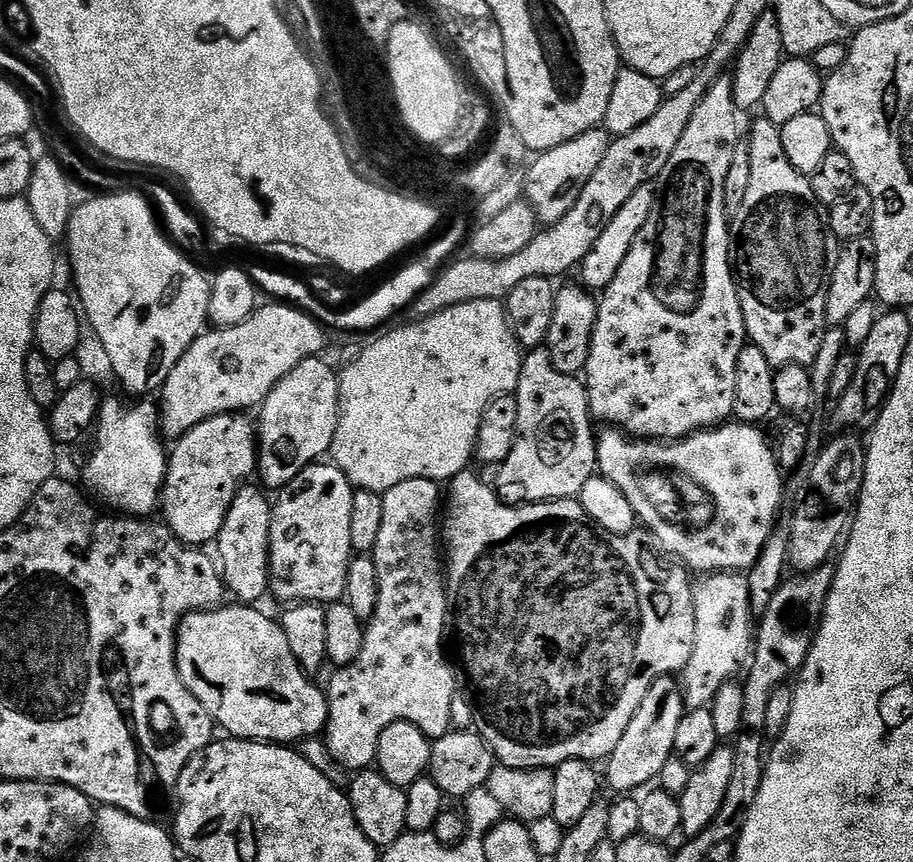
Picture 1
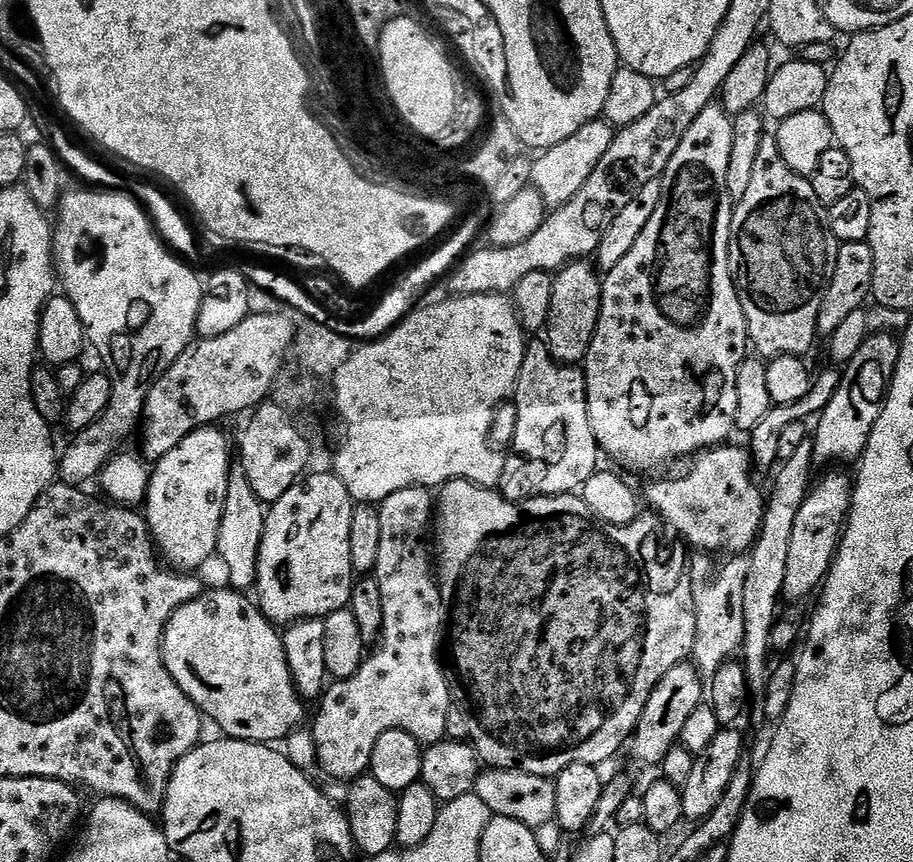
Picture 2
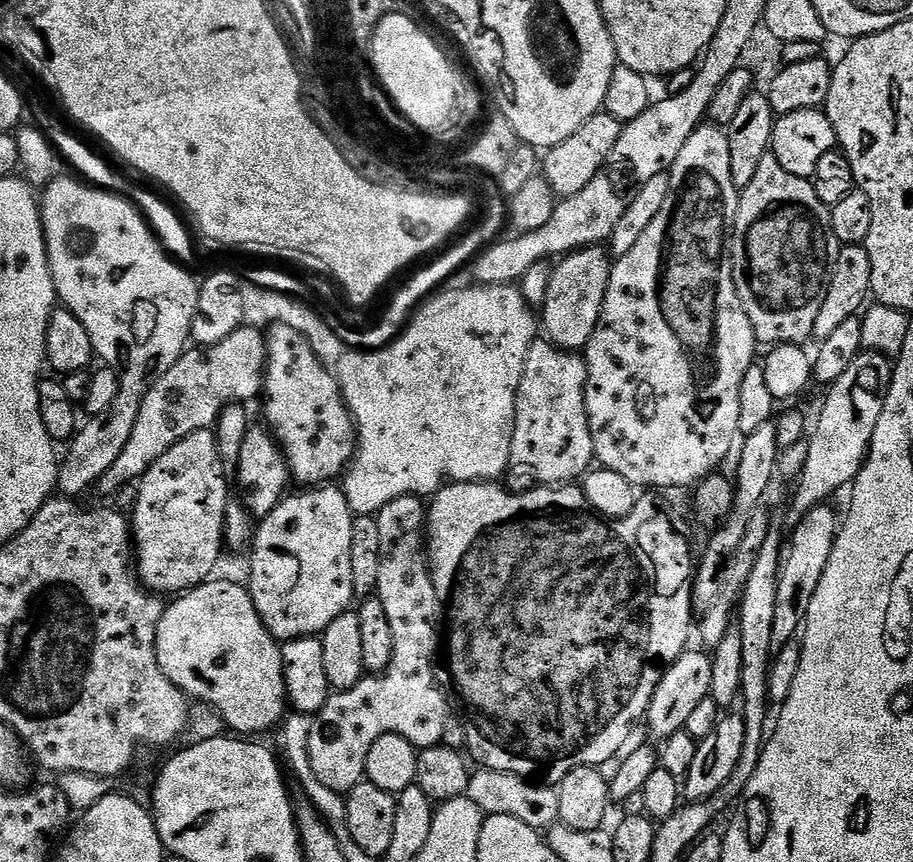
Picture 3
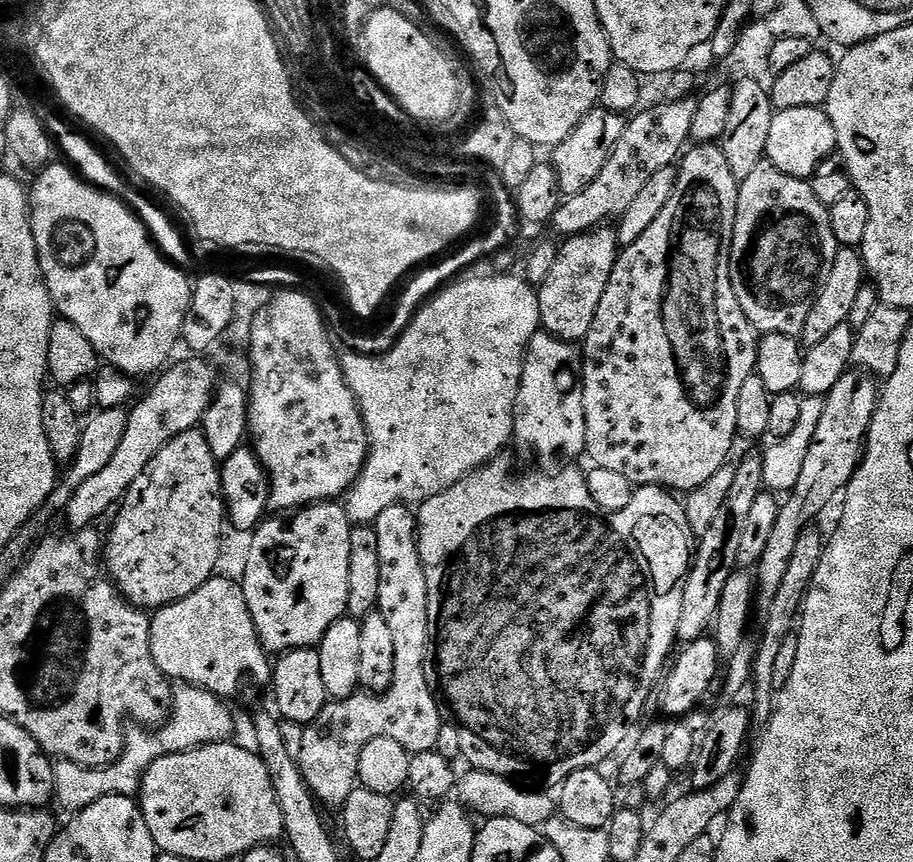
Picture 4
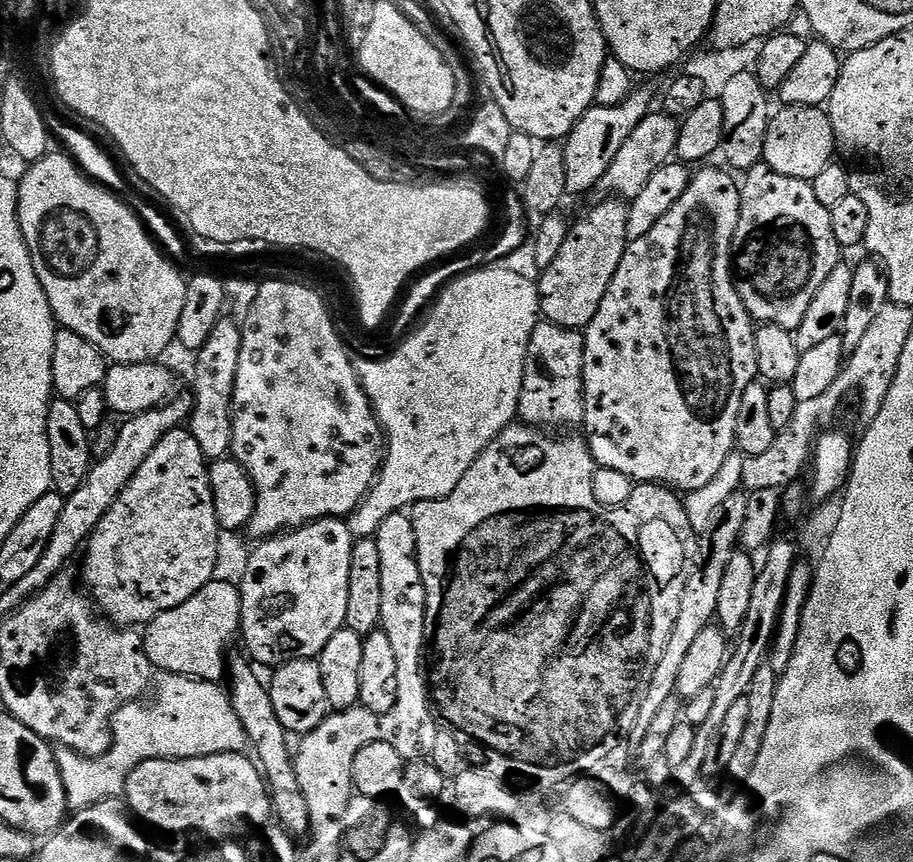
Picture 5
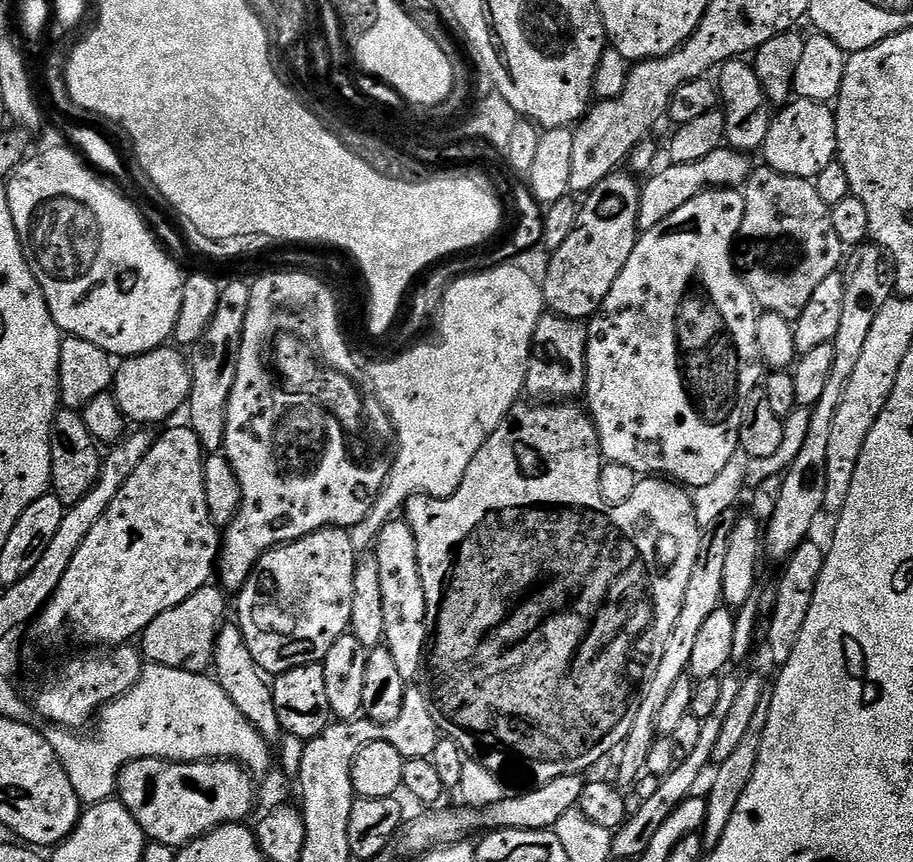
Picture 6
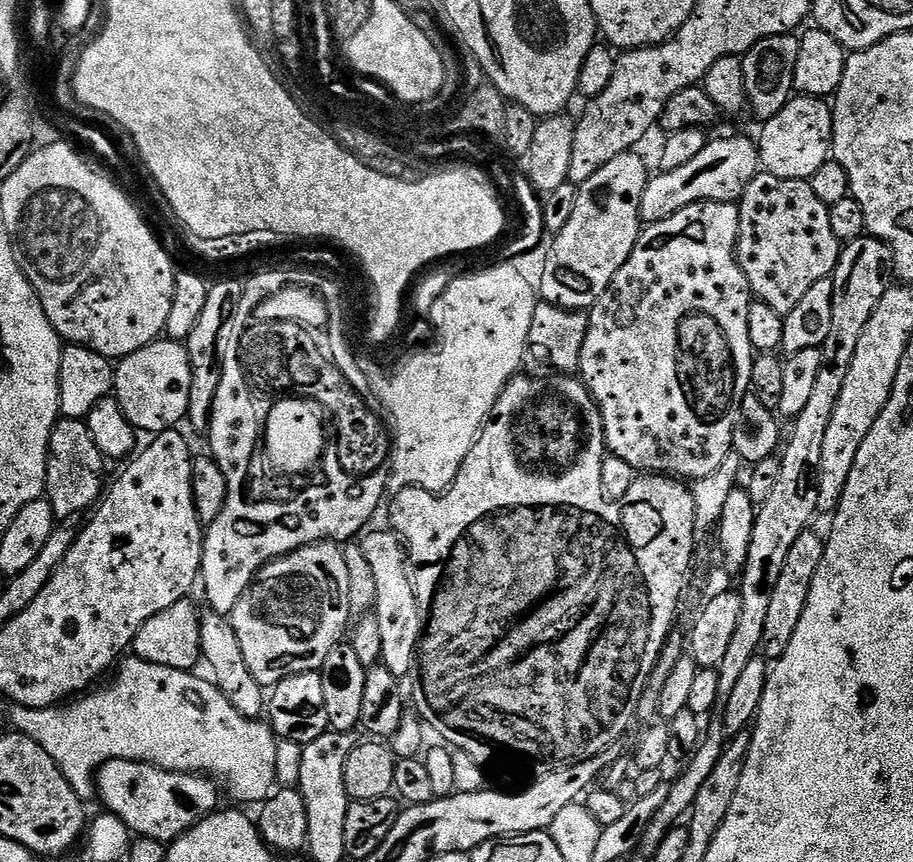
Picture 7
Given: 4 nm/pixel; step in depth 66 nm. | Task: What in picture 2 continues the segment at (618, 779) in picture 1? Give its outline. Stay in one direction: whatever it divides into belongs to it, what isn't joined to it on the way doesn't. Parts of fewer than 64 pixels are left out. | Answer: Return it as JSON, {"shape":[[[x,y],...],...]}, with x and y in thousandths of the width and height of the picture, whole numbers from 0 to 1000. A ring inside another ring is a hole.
{"shape":[[[750,768],[738,773],[716,796],[708,819],[703,824],[701,835],[690,855],[690,869],[697,882],[705,886],[726,887],[729,875],[742,867],[747,842],[751,842],[751,833],[760,828],[760,824],[773,807],[773,794],[766,778],[757,769]]]}

